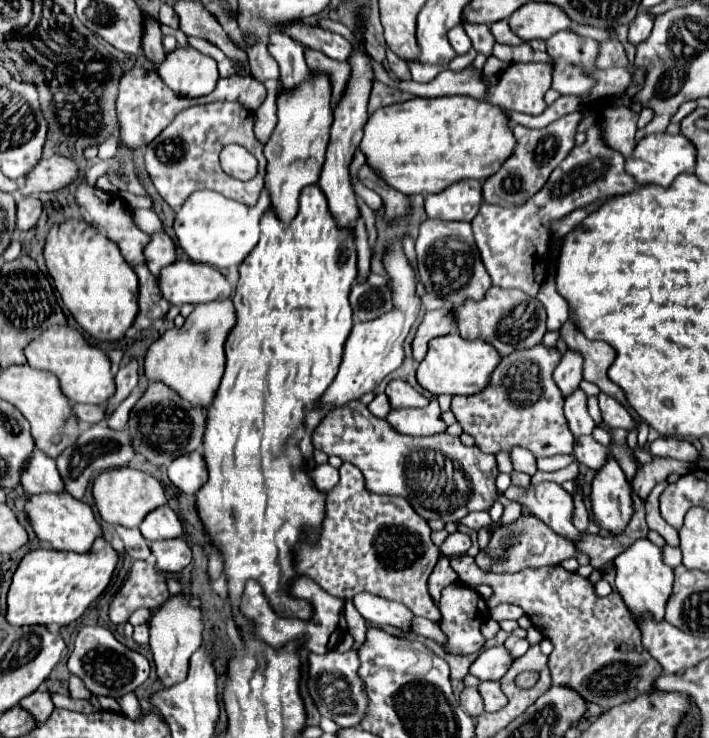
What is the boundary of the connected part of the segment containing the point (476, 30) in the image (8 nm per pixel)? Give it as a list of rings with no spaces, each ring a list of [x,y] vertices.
[[[465,23],[463,27],[465,27],[465,31],[467,31],[467,35],[469,35],[471,43],[473,43],[473,49],[477,53],[483,53],[483,55],[489,57],[491,49],[495,45],[495,39],[493,39],[489,27],[487,25],[469,25],[469,23]]]

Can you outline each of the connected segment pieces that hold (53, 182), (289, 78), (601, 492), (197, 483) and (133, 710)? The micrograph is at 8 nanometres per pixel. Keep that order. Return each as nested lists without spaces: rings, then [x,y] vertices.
[[[53,155],[49,159],[41,159],[37,167],[29,173],[29,177],[19,185],[19,193],[33,195],[33,193],[47,193],[59,191],[71,185],[79,177],[79,167],[73,159]]]
[[[285,33],[273,35],[273,39],[269,39],[269,53],[279,63],[279,69],[281,69],[279,81],[285,91],[293,91],[295,87],[311,79],[309,67],[305,63],[303,45],[293,41],[289,35]]]
[[[609,457],[605,467],[601,467],[599,471],[595,471],[595,477],[591,481],[591,513],[593,513],[593,521],[599,525],[599,529],[609,531],[613,537],[621,535],[625,531],[625,527],[629,525],[635,507],[633,507],[633,497],[631,497],[631,487],[629,481],[621,469],[621,465],[617,463],[615,457]]]
[[[193,451],[189,455],[177,457],[169,469],[167,469],[169,479],[173,481],[175,487],[179,487],[187,495],[195,495],[197,489],[207,481],[207,471],[205,471],[205,461],[199,451]]]
[[[127,693],[127,695],[123,695],[123,697],[119,697],[117,699],[119,703],[121,703],[121,707],[123,707],[123,713],[129,717],[129,719],[139,719],[141,715],[143,715],[143,711],[141,711],[141,703],[139,703],[139,699],[137,699],[137,695],[135,693]]]

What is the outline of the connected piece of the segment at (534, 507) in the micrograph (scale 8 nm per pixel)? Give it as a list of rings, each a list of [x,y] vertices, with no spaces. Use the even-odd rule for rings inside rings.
[[[541,481],[537,485],[513,487],[511,485],[504,496],[517,501],[521,507],[527,507],[533,515],[543,519],[559,535],[577,541],[581,533],[571,525],[573,497],[553,481]]]

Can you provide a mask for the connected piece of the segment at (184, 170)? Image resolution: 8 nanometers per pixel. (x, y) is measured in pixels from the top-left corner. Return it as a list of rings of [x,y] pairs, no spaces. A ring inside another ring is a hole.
[[[209,103],[197,105],[181,111],[147,147],[145,147],[145,169],[163,197],[163,201],[175,211],[185,203],[185,199],[197,189],[211,189],[227,199],[239,201],[243,205],[255,205],[265,177],[265,157],[263,145],[257,143],[253,135],[253,113],[245,111],[239,103]],[[225,145],[243,145],[259,161],[259,171],[249,181],[237,181],[227,175],[219,165],[219,153]]]

